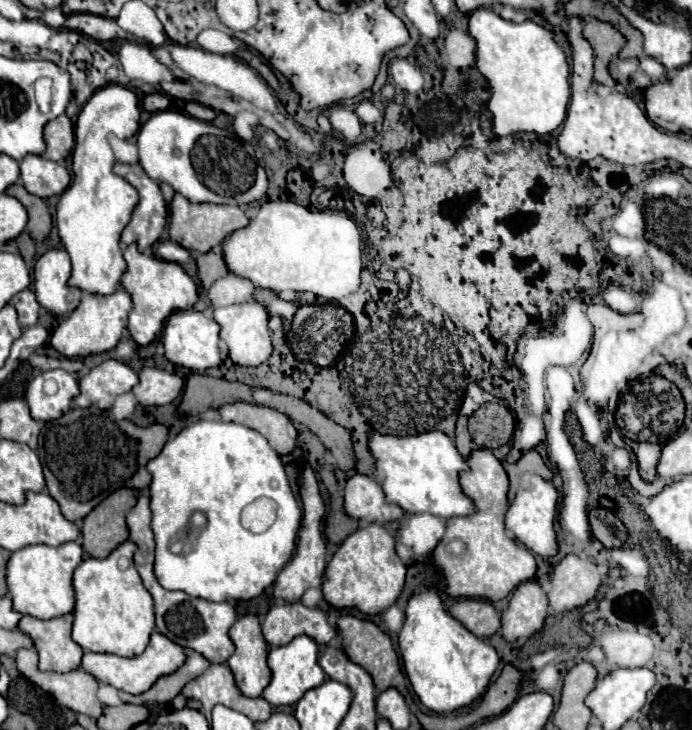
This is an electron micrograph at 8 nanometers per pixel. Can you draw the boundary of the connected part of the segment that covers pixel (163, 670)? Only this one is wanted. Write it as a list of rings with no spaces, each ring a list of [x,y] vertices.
[[[153,631],[147,649],[137,659],[125,659],[125,657],[107,655],[107,653],[85,653],[81,667],[101,683],[109,683],[131,695],[141,695],[141,693],[149,691],[159,677],[165,677],[165,675],[171,675],[173,671],[177,671],[185,663],[185,659],[187,659],[187,655],[181,645],[177,645],[169,637],[161,635],[159,631]]]

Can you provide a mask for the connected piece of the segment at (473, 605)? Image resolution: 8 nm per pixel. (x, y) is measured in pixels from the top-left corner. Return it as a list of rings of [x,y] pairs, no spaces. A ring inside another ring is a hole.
[[[457,599],[449,607],[449,613],[455,619],[461,619],[461,623],[465,623],[465,627],[469,627],[469,631],[473,631],[473,635],[481,639],[491,637],[501,627],[499,613],[487,599]]]

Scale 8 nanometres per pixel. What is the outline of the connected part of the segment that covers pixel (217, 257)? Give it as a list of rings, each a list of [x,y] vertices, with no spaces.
[[[209,251],[205,255],[199,255],[197,257],[197,267],[199,267],[199,279],[201,279],[205,289],[209,289],[217,279],[229,275],[227,263],[225,263],[221,253]]]

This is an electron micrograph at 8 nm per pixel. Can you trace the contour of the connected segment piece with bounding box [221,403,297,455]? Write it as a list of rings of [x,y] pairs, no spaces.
[[[231,403],[221,407],[221,417],[223,421],[241,423],[253,431],[259,431],[279,455],[287,455],[295,449],[297,429],[291,425],[289,417],[277,409],[253,403]]]

